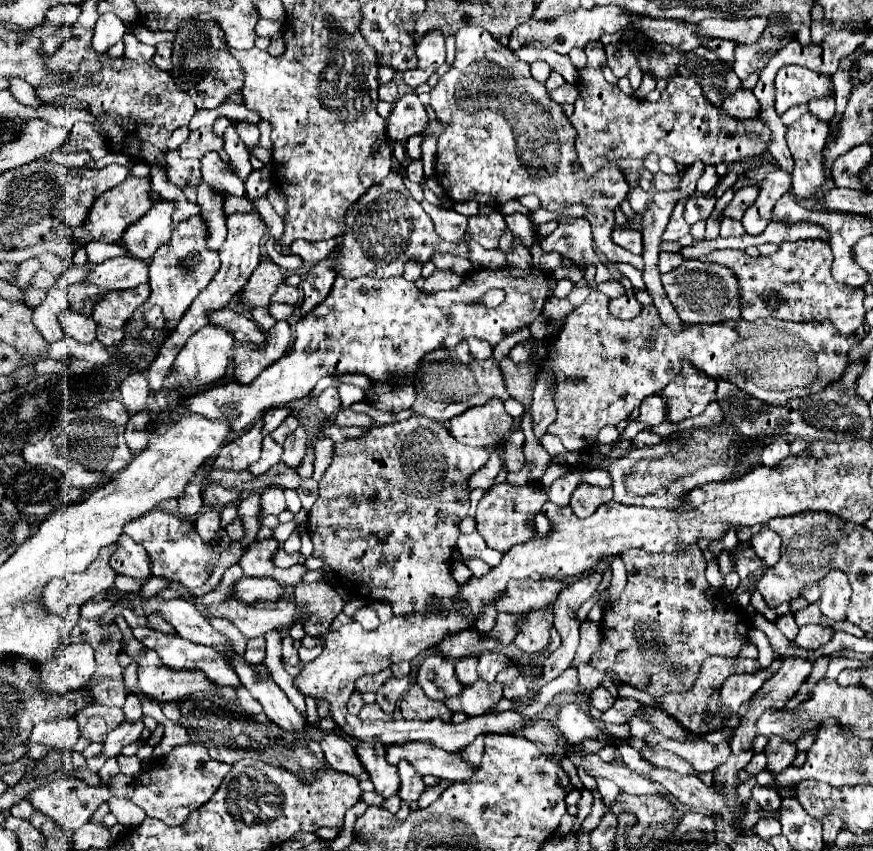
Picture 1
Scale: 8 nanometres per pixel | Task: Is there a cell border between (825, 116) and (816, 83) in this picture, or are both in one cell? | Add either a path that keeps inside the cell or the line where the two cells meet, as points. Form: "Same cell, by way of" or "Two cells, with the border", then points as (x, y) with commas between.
Two cells, with the border (808, 105), (815, 99), (821, 100), (830, 98), (830, 96), (834, 96)

